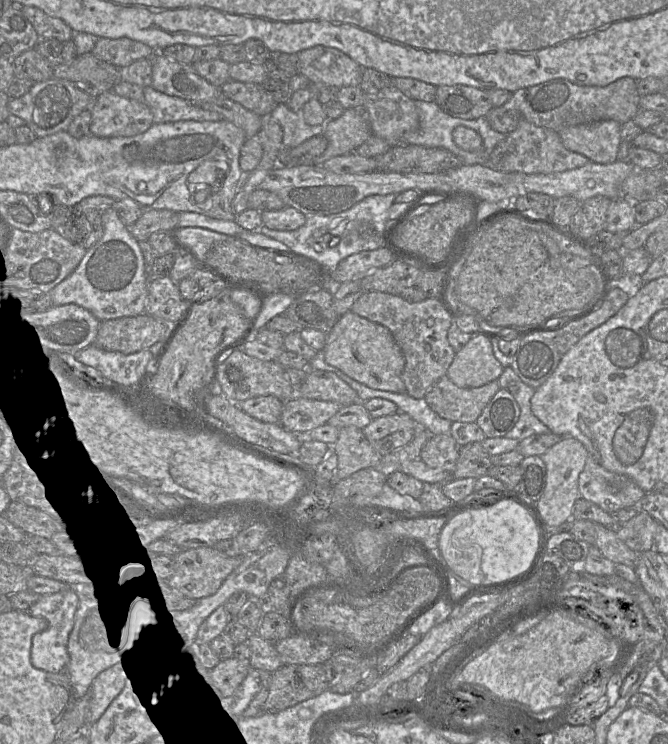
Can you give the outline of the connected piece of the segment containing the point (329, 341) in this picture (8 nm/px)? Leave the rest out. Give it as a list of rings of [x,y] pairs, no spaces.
[[[352,311],[340,316],[326,335],[324,357],[327,364],[372,389],[406,393],[406,386],[402,380],[405,357],[392,333],[385,326]]]

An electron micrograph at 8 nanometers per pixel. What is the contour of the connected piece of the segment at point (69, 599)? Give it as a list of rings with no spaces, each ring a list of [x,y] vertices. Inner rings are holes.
[[[68,587],[53,594],[42,595],[29,609],[29,613],[36,617],[43,617],[48,622],[48,628],[33,636],[31,648],[31,662],[37,669],[52,673],[66,672],[70,656],[68,640],[75,622],[77,608],[80,605],[79,587]]]

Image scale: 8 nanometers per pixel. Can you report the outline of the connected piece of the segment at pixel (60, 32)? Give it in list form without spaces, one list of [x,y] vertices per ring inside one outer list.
[[[18,6],[31,22],[40,39],[72,40],[75,32],[63,20],[50,16],[38,7]]]

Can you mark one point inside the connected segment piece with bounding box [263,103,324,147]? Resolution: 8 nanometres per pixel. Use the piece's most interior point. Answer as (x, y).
(295, 130)

